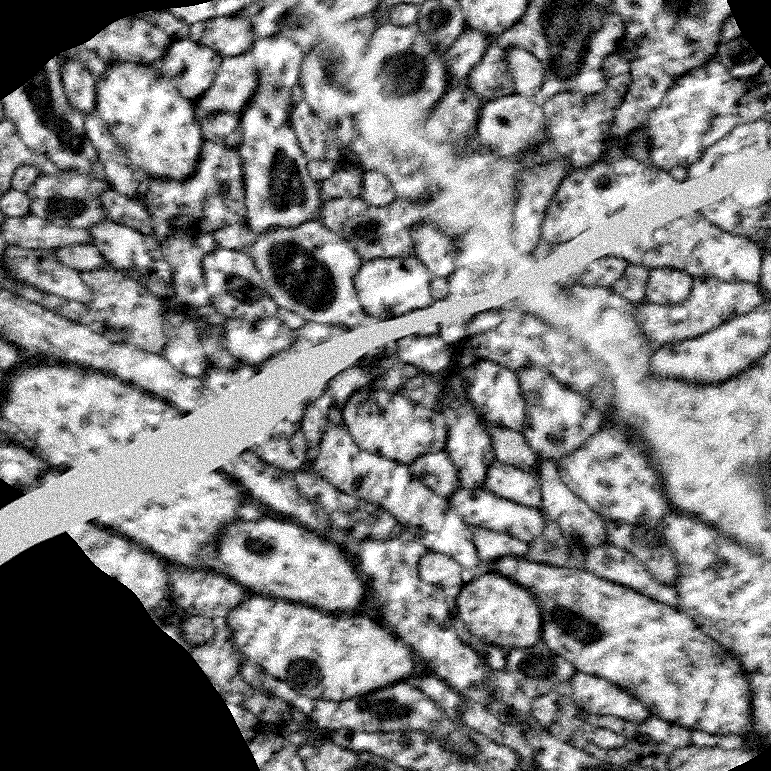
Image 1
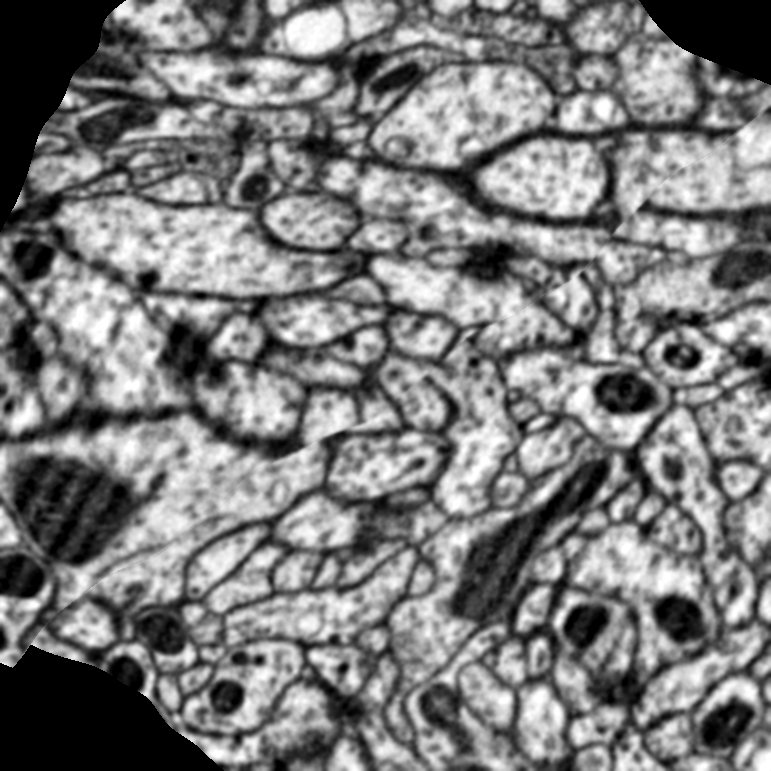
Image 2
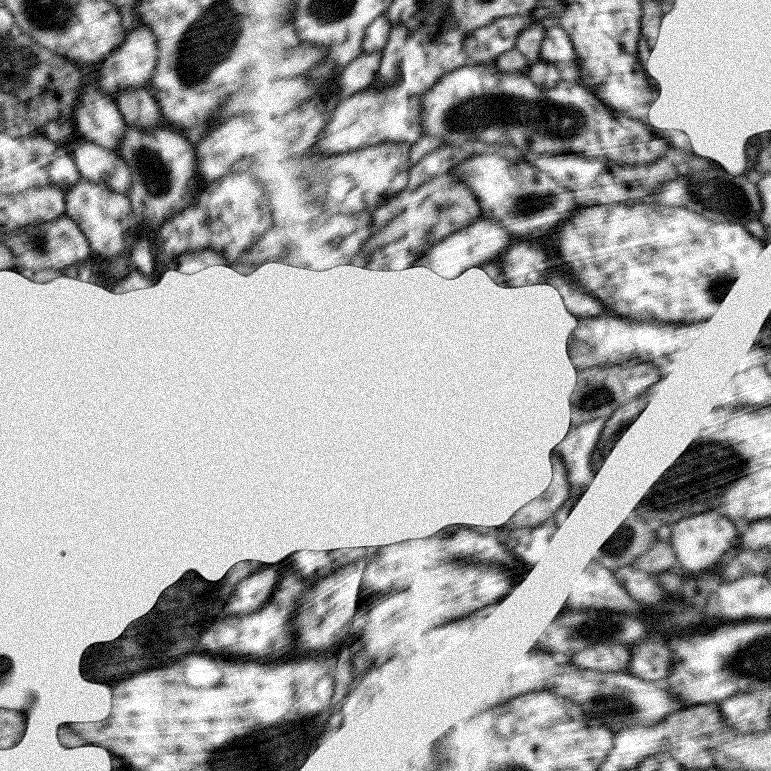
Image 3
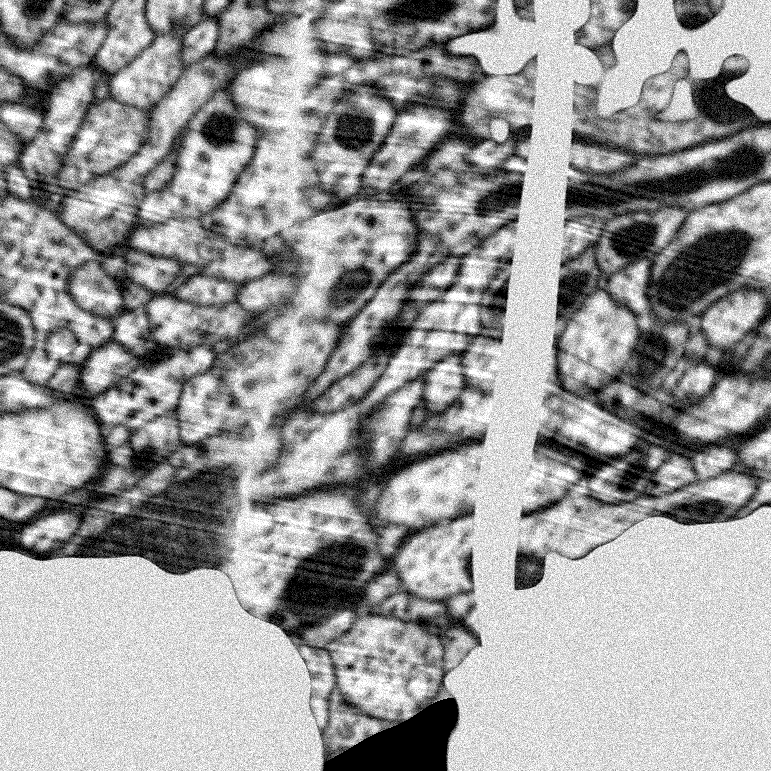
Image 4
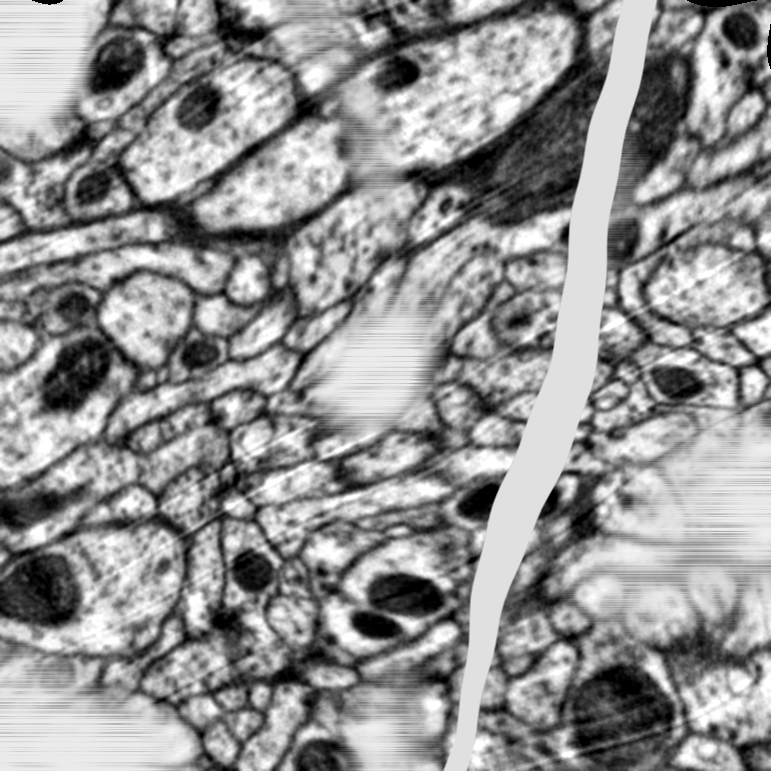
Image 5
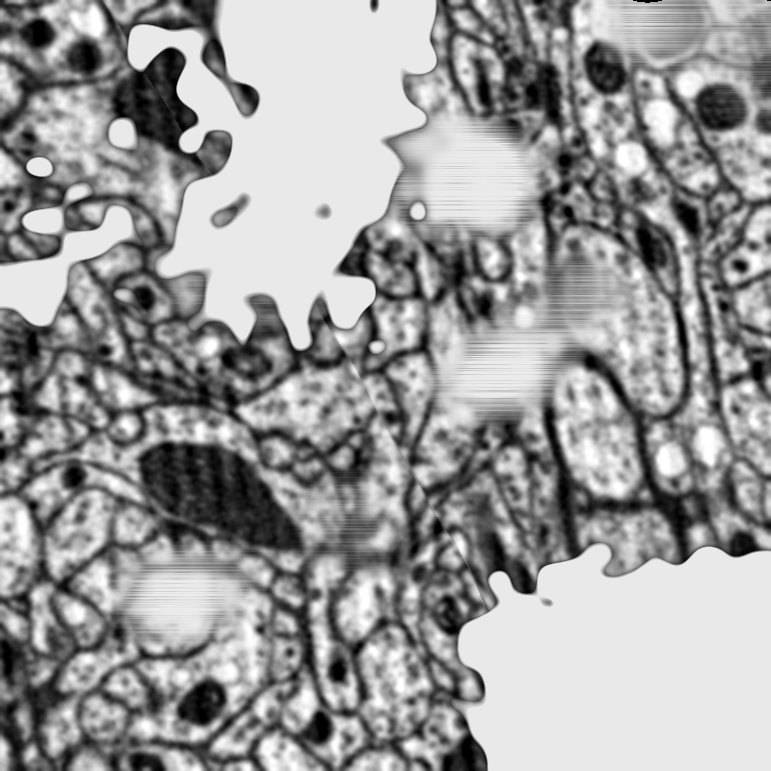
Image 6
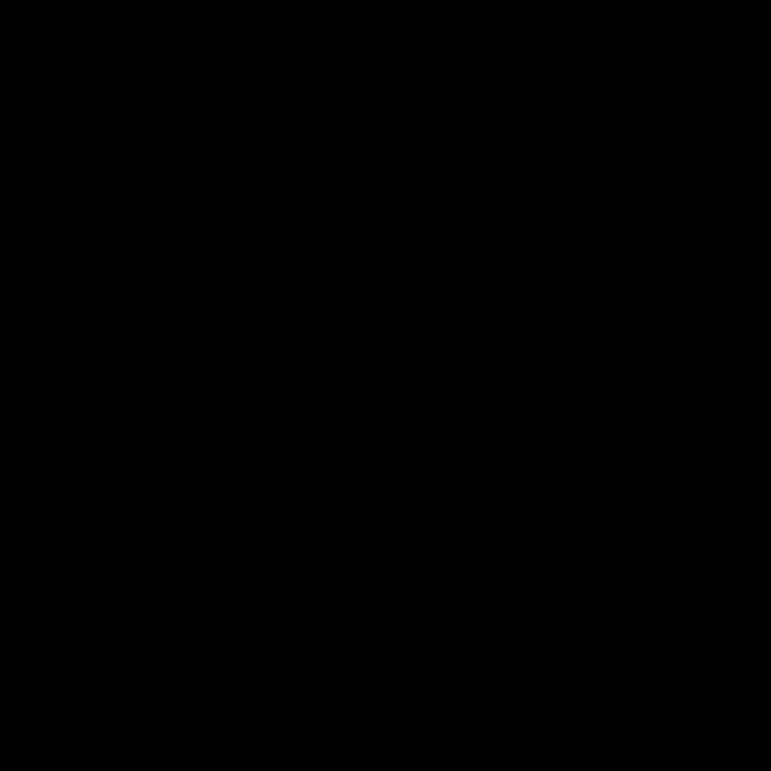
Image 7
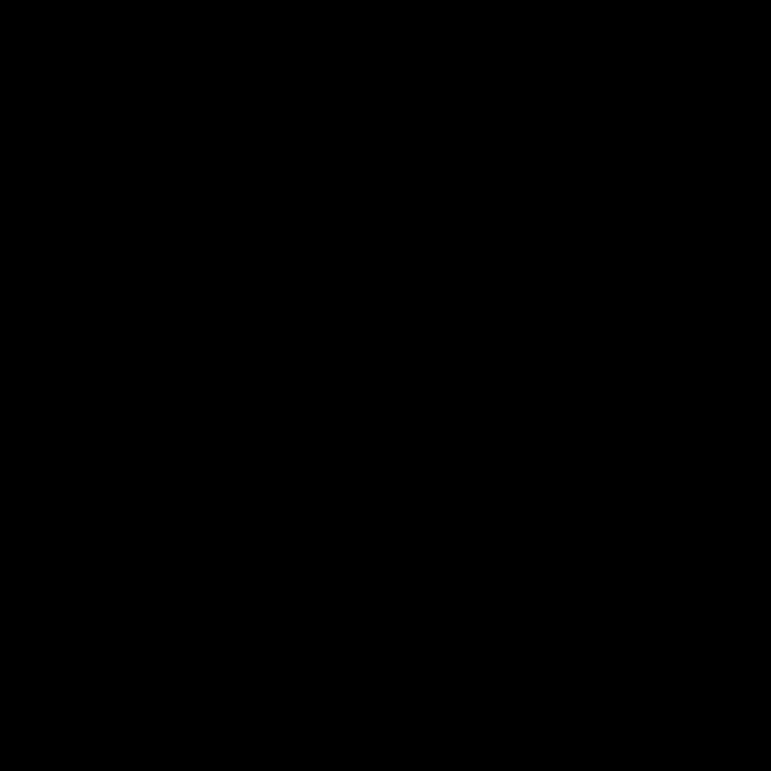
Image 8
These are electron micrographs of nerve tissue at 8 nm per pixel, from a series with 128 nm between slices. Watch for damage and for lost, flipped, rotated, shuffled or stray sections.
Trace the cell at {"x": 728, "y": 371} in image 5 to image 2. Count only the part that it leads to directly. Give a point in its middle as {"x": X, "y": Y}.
{"x": 671, "y": 456}

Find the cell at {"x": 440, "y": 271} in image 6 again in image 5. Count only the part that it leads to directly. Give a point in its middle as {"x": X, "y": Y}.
{"x": 198, "y": 355}

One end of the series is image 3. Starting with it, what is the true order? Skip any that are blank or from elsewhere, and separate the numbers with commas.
3, 4, 5, 1, 2, 6

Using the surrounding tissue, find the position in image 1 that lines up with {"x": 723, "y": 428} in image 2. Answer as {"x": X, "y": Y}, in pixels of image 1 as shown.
{"x": 229, "y": 196}

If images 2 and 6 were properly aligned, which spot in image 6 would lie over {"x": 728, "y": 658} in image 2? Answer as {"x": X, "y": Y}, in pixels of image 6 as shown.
{"x": 195, "y": 744}

